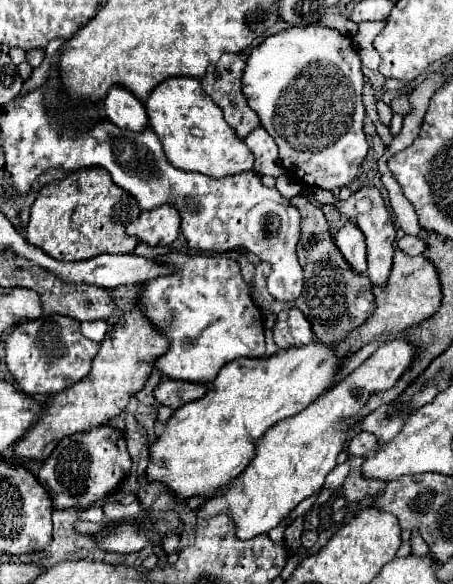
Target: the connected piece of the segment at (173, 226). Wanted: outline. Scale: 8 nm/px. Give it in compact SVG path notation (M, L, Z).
M160 206L150 212L142 212L130 226L126 234L136 236L140 242L154 246L170 246L180 232L180 216L174 206Z

